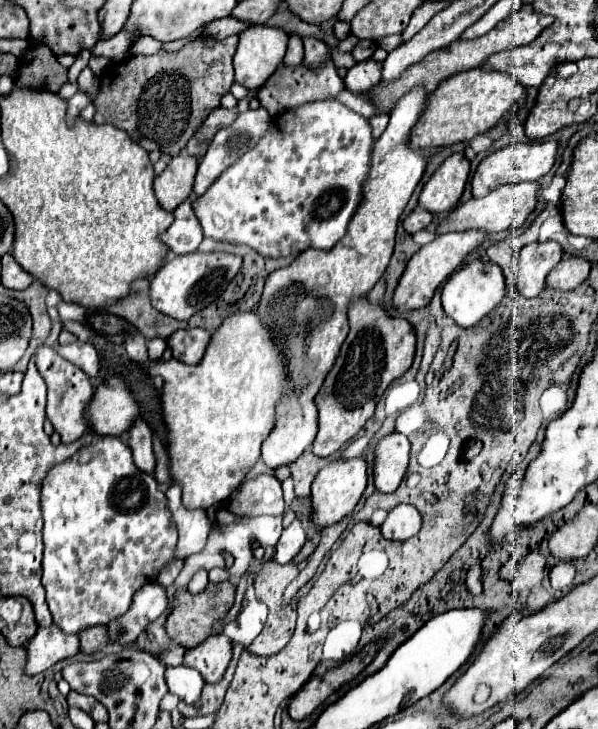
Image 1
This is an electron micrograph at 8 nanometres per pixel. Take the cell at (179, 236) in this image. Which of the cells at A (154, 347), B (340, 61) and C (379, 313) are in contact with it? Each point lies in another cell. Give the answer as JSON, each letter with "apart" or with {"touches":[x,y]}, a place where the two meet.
{"A":"apart","B":"apart","C":"apart"}

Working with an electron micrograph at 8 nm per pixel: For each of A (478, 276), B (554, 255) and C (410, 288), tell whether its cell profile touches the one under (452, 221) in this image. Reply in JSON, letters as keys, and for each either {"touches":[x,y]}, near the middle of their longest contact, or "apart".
{"A":"apart","B":"apart","C":{"touches":[466,230]}}

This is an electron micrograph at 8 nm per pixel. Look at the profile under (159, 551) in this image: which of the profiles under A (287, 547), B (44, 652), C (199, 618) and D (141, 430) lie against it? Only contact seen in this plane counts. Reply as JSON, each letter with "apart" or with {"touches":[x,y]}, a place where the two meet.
{"A":"apart","B":{"touches":[64,630]},"C":"apart","D":{"touches":[133,459]}}

